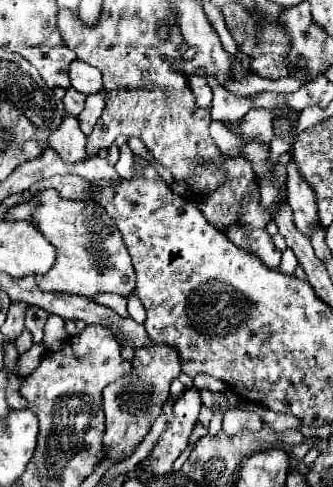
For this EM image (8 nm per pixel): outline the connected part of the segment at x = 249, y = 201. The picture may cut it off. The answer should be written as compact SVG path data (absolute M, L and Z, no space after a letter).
M225 157L221 171L223 171L225 179L213 191L207 191L207 193L193 189L189 183L181 183L181 181L173 181L169 187L175 195L181 195L183 199L189 199L195 203L201 201L201 211L203 211L205 219L209 223L213 223L213 227L223 231L237 247L243 247L243 249L251 251L253 255L257 255L267 267L277 269L279 261L281 261L281 251L273 245L271 235L265 231L267 223L273 221L273 215L269 209L259 205L259 185L253 179L251 165L243 157Z

